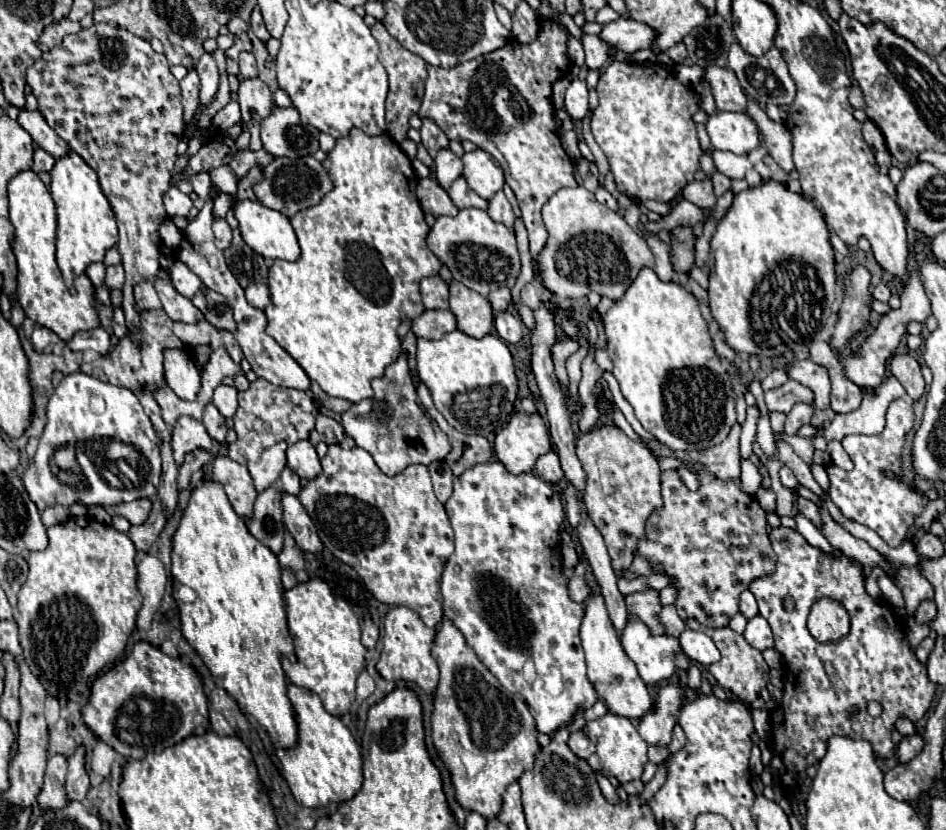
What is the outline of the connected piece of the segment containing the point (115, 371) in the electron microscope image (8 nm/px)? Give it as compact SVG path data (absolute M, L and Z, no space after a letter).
M145 310L139 312L141 322L139 328L135 332L127 332L121 340L117 340L115 350L111 350L111 354L107 354L107 358L99 356L93 362L85 362L81 364L81 372L115 384L115 386L125 386L129 388L133 394L137 394L141 388L149 388L151 392L157 392L159 388L163 388L165 384L165 376L163 376L163 350L165 348L177 348L177 350L185 350L187 346L175 338L173 334L173 320L165 314L165 310Z

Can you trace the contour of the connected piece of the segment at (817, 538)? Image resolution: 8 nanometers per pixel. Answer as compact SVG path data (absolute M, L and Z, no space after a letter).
M797 514L797 516L795 516L795 522L797 522L797 532L799 532L811 546L819 546L819 550L823 550L825 554L841 556L841 554L827 542L827 538L819 532L819 528L815 528L813 522L809 522L803 514Z

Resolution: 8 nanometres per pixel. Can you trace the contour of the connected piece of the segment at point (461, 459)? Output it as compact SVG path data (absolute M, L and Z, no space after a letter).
M425 384L419 386L417 396L419 396L423 408L439 424L439 428L447 434L447 438L451 442L451 452L447 454L447 458L443 462L447 462L453 476L459 476L467 468L471 468L475 464L489 462L493 458L493 448L491 448L491 444L489 444L489 440L485 436L481 436L481 434L461 434L439 414L439 410L435 408L435 404L431 400L431 394L425 388Z

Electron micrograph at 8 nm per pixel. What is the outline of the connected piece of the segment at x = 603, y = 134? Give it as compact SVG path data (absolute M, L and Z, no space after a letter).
M611 62L597 84L599 106L591 118L591 132L605 152L611 172L615 176L617 190L639 198L669 202L679 196L687 184L693 182L699 170L699 140L695 132L693 114L699 110L695 102L695 90L685 88L671 70L657 64L637 64L637 62Z

